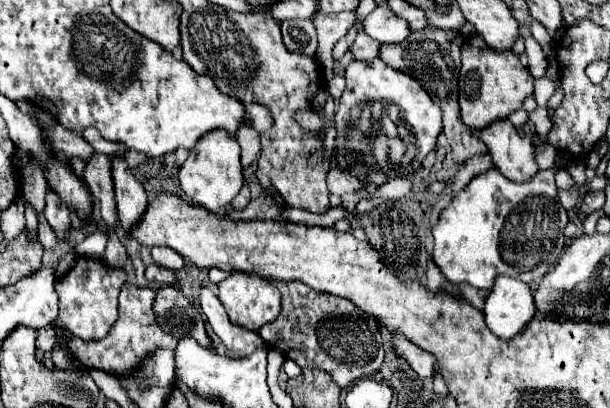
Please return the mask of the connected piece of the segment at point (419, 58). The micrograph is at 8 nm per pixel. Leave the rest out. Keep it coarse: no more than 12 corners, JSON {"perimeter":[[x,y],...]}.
{"perimeter":[[411,30],[379,58],[413,76],[443,110],[453,160],[487,152],[459,120],[463,36]]}

